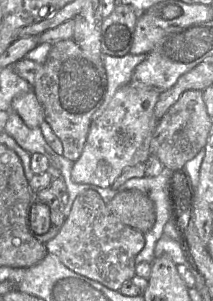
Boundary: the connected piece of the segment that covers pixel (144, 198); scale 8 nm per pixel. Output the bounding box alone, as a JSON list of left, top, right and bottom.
[109,190,156,233]

